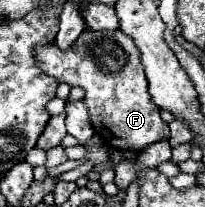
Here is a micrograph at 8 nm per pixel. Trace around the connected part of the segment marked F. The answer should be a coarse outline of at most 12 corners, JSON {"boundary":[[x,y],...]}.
{"boundary":[[85,29],[37,45],[39,69],[85,91],[105,145],[169,139],[141,53],[125,33]]}

